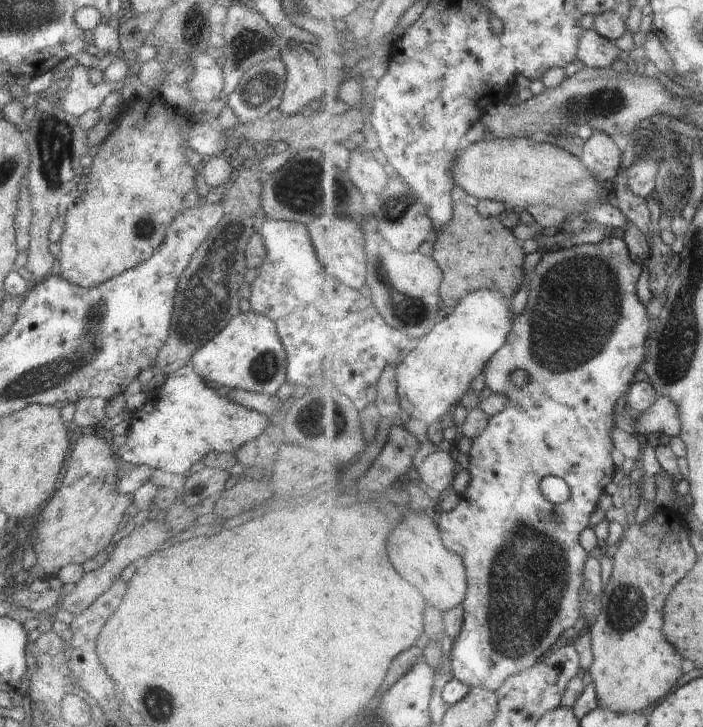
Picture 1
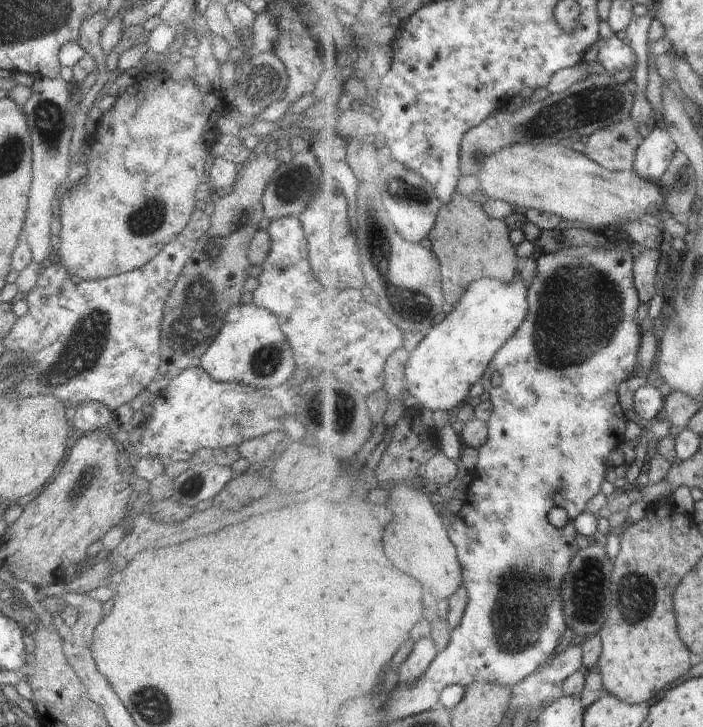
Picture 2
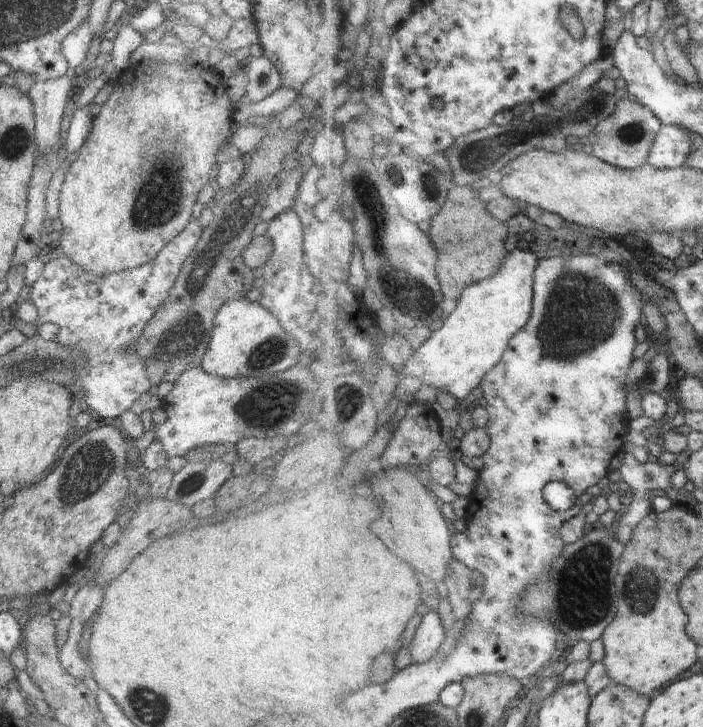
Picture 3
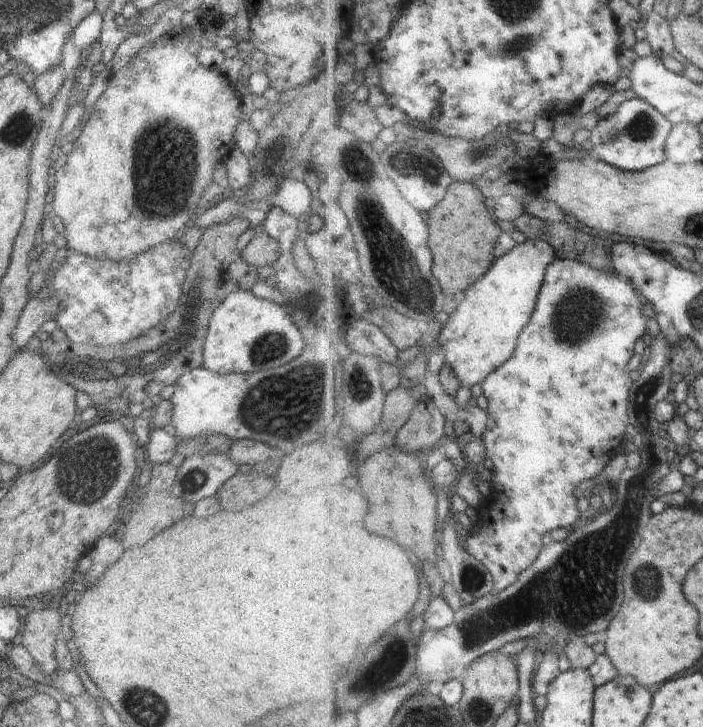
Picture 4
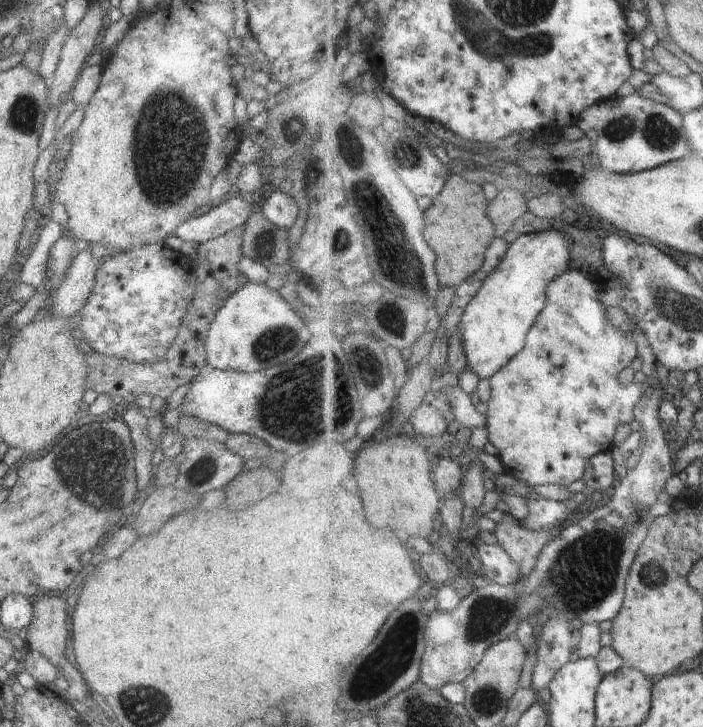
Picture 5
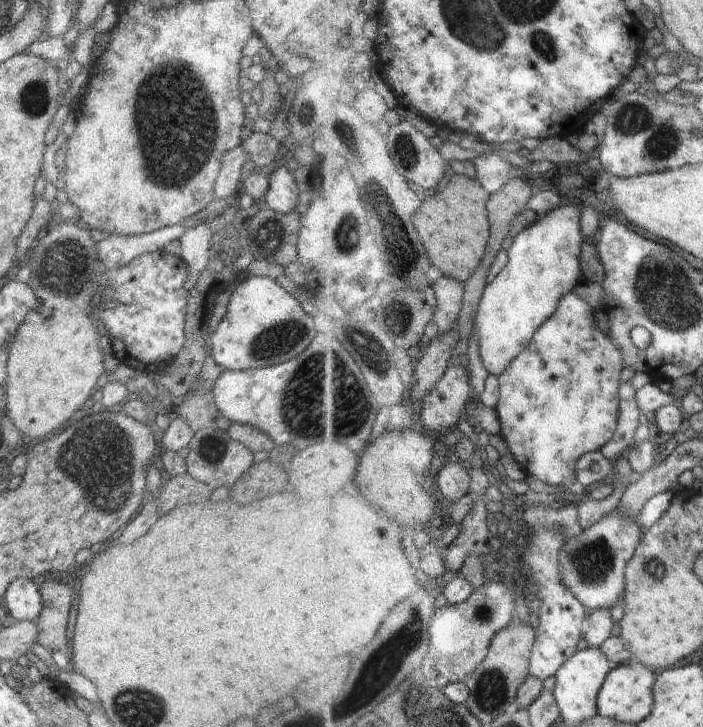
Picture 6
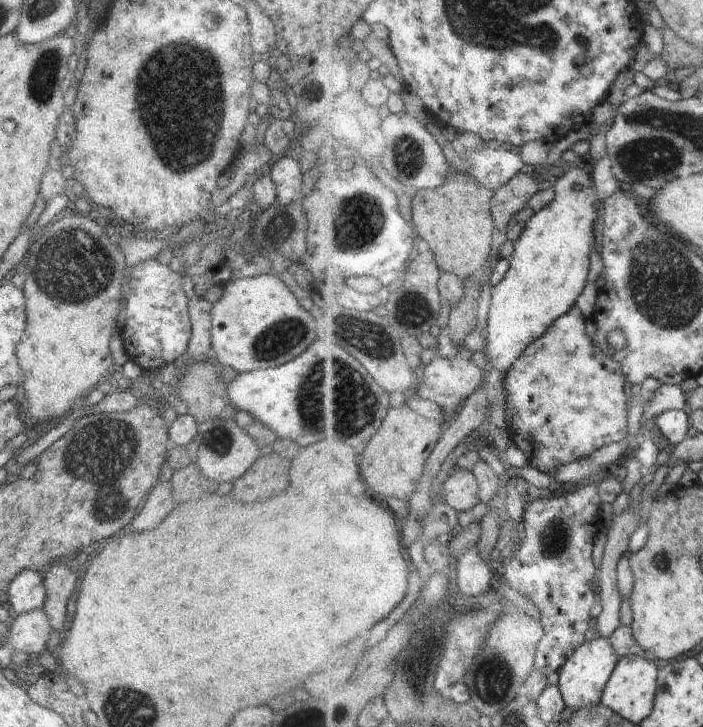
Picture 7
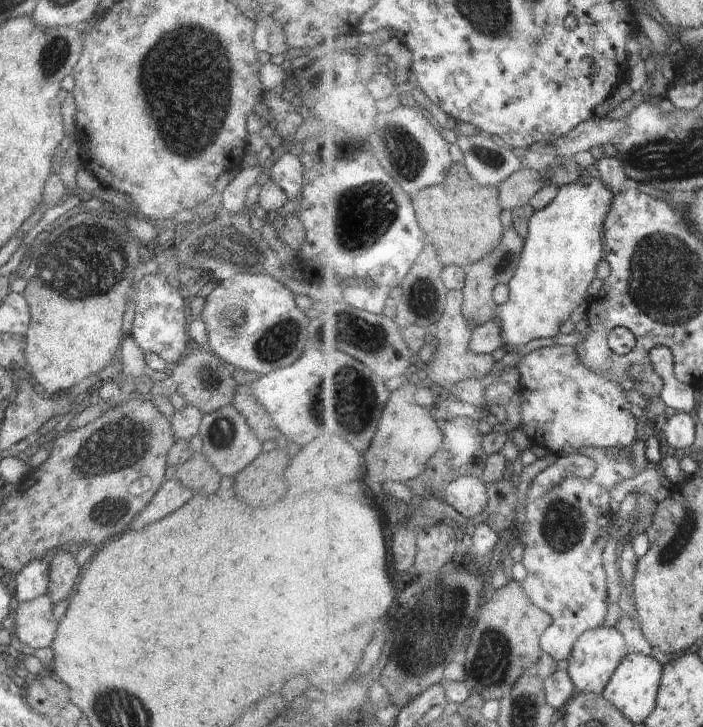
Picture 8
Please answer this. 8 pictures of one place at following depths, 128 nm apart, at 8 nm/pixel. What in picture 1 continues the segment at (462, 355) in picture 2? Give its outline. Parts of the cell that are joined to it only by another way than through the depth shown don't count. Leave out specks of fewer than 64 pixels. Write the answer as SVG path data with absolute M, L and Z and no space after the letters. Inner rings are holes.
M488 288L466 296L452 316L440 322L430 336L417 342L414 352L397 368L401 403L410 418L430 424L461 404L472 390L474 380L508 344L514 318L516 310L512 300L502 290Z

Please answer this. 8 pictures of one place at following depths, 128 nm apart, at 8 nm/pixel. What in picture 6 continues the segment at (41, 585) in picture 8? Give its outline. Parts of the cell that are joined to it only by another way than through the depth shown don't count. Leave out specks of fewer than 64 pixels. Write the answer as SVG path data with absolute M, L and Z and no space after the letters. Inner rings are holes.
M16 579L10 583L5 595L2 598L2 605L8 614L12 615L16 621L36 621L42 610L42 595L40 594L38 580Z

